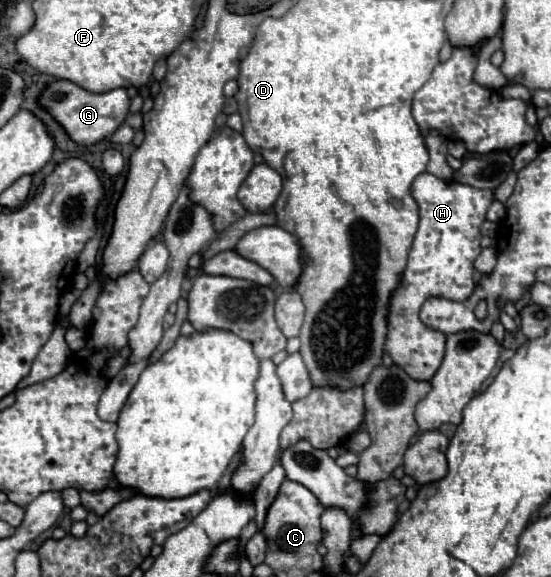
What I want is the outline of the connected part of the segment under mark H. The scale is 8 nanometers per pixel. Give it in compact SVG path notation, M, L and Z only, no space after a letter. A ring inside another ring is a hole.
M421 173L413 181L411 195L419 205L419 229L409 251L403 281L391 297L385 351L411 379L431 381L443 361L445 335L427 329L419 321L419 309L429 295L465 301L473 293L473 261L481 253L481 233L477 241L477 229L485 221L485 213L495 197L493 191L479 191L463 183L443 181L431 173Z

